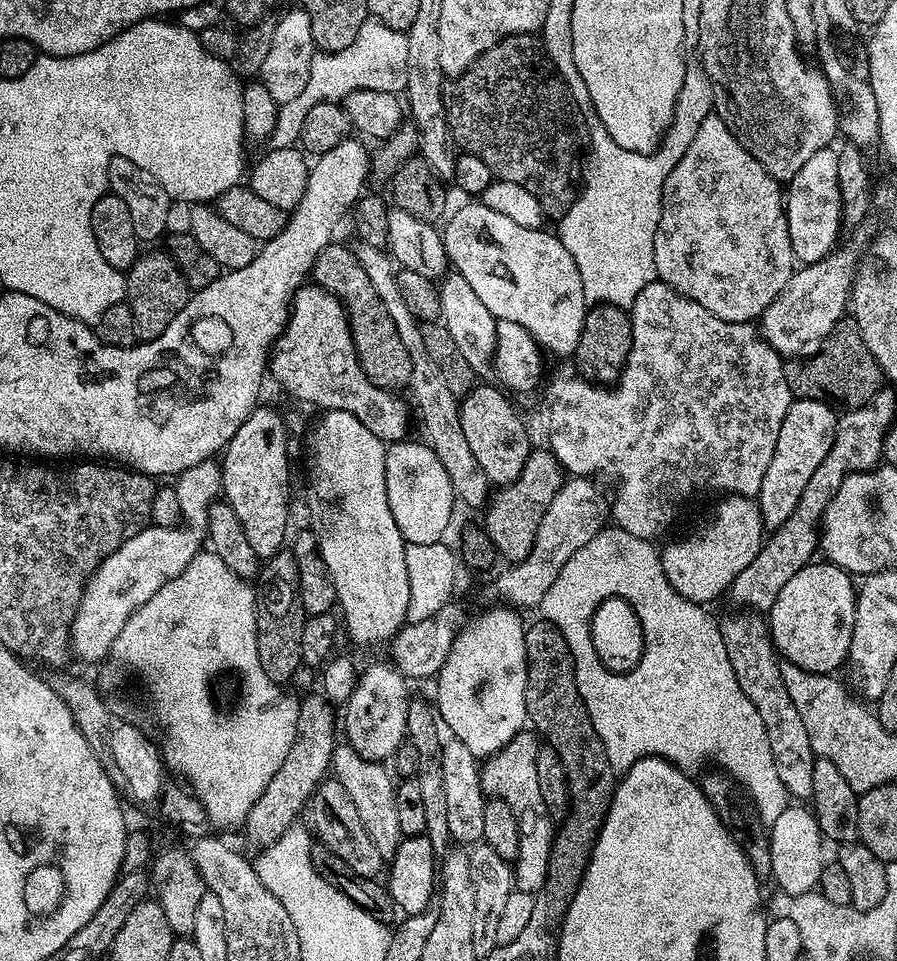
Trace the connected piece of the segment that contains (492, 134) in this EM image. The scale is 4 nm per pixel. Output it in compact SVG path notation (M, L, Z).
M523 32L490 46L464 75L455 77L445 87L444 102L452 140L463 151L482 158L495 179L514 182L514 186L530 190L530 194L538 198L545 217L562 217L574 206L586 171L588 127L568 83L557 72L545 41L539 35Z

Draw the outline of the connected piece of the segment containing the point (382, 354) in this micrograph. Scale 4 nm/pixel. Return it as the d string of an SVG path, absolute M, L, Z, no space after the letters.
M333 242L318 254L315 266L310 273L311 279L319 288L325 288L339 298L348 313L348 325L352 328L352 341L356 343L356 353L360 356L360 365L365 374L374 382L374 386L389 390L408 388L412 363L410 354L394 326L394 318L386 312L382 298L378 298L369 275L358 262L355 251L344 244Z

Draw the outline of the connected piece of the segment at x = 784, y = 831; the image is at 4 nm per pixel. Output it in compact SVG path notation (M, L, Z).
M800 802L789 803L788 808L782 810L781 816L769 827L768 837L772 863L771 879L776 880L775 887L791 896L801 896L813 891L819 885L820 875L826 863L826 841L820 833L816 814L811 807Z

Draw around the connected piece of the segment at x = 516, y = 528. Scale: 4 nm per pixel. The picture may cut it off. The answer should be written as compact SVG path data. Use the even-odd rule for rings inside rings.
M544 446L533 447L532 453L526 458L526 466L522 466L520 477L512 484L503 485L497 491L500 493L491 497L483 513L482 527L501 557L505 556L508 562L519 562L526 558L526 554L530 554L542 514L546 514L546 506L554 502L554 494L558 494L565 481L564 468L552 451Z

